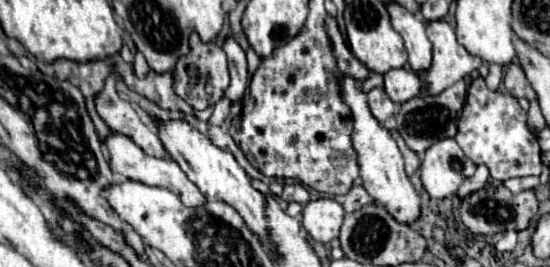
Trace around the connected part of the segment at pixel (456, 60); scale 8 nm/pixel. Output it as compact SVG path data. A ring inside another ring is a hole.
M429 21L425 29L431 45L435 45L435 59L431 61L429 69L419 73L419 79L425 85L421 95L439 95L455 81L465 79L483 61L471 57L457 43L453 27L449 27L445 21Z

